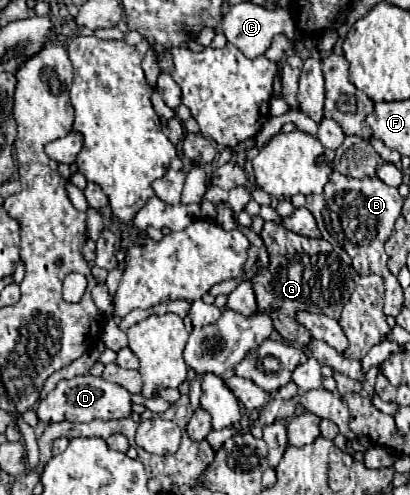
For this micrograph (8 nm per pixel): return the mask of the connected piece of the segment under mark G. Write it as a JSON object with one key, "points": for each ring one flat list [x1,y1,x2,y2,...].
{"points":[[265,221,261,239,267,247,269,265,259,265,251,283,257,297,257,311,273,319,275,331,295,347,307,347,311,333,297,321,299,311,323,313,331,319,341,317,341,309,353,291,353,267,345,249,333,247,325,239,309,239,297,235,283,225]]}

